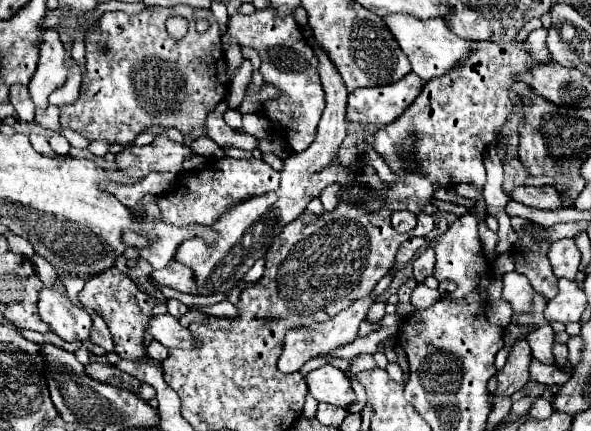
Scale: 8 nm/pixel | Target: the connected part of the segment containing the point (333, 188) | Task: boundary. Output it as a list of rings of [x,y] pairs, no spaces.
[[[331,184],[326,187],[319,196],[320,201],[323,204],[325,211],[333,211],[338,203],[338,192],[341,186],[337,184]]]

